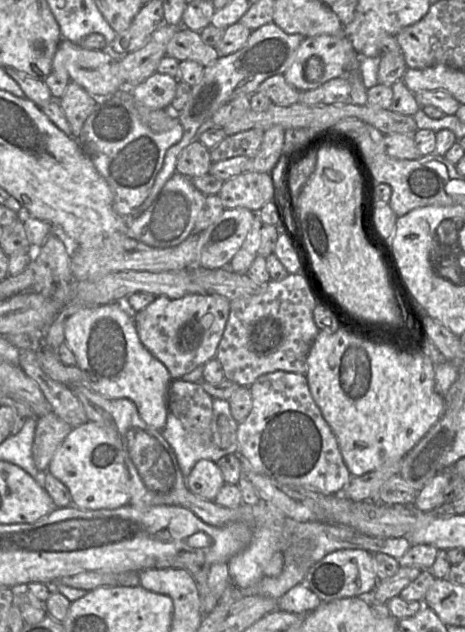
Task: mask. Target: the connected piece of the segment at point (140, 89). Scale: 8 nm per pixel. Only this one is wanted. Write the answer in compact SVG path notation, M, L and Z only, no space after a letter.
M154 73L131 88L132 96L142 105L154 109L169 108L176 94L177 79Z

